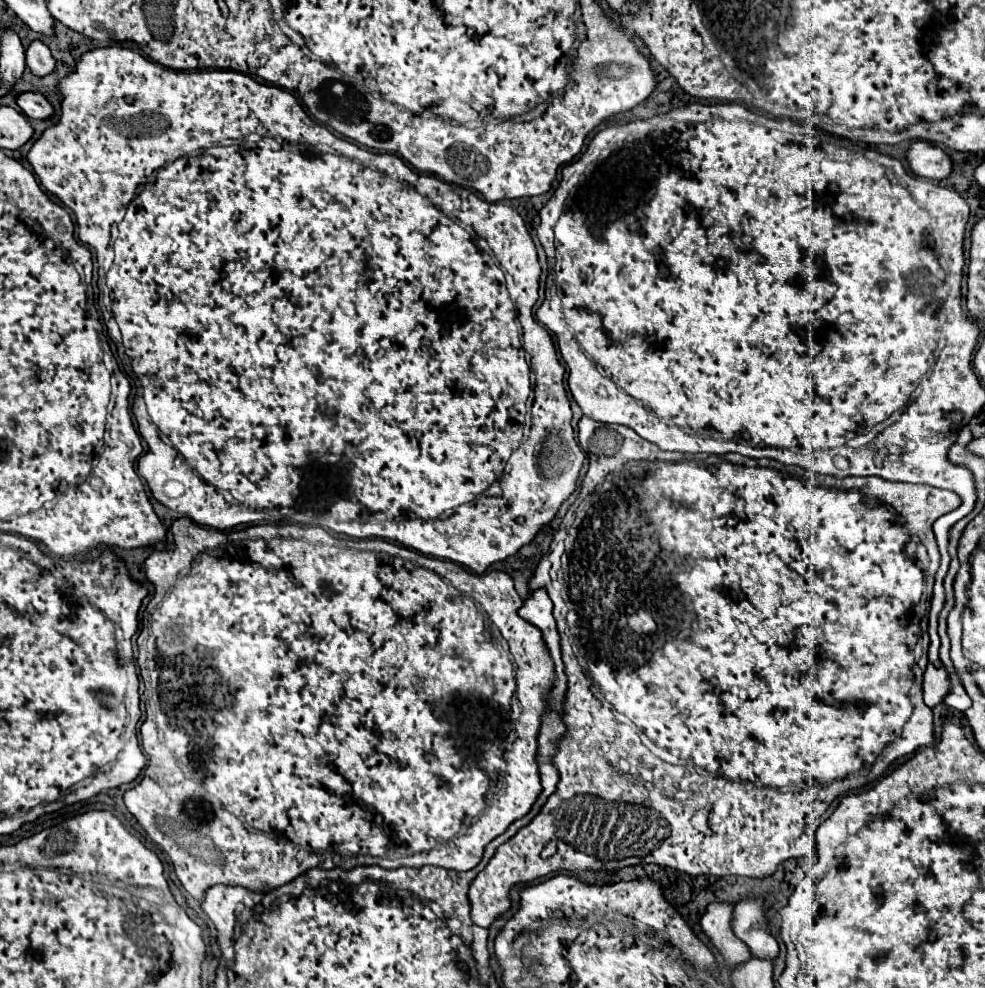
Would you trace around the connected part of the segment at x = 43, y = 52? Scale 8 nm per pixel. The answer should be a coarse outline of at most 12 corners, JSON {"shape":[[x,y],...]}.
{"shape":[[41,40],[25,50],[33,74],[45,76],[55,68],[51,50]]}

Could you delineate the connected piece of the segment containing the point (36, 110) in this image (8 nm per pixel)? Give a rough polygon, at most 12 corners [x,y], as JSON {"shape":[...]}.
{"shape":[[21,92],[15,102],[29,118],[53,114],[43,94]]}

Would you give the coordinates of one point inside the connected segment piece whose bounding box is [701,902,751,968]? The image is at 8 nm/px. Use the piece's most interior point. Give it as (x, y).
(716, 922)

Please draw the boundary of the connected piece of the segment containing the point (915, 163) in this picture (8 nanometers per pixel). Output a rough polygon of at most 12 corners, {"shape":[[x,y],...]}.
{"shape":[[917,140],[907,150],[915,176],[943,180],[949,156],[935,144]]}

